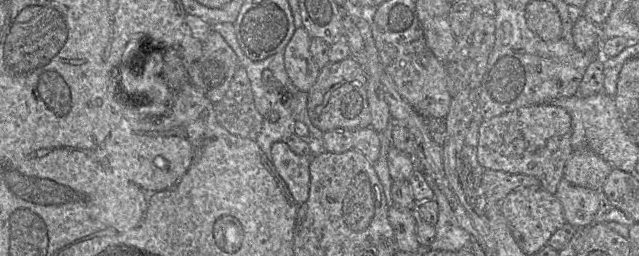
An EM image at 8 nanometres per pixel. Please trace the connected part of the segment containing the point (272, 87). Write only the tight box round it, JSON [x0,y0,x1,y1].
[210,23,324,160]

